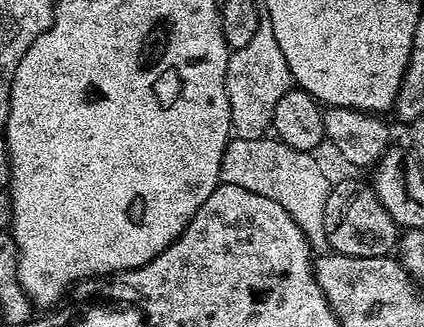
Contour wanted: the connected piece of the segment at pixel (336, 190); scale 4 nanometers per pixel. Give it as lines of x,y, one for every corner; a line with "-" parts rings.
344,179
341,183
333,182
326,197
326,237
335,254
378,257
397,246
398,228
372,186
365,180
363,183
360,179

